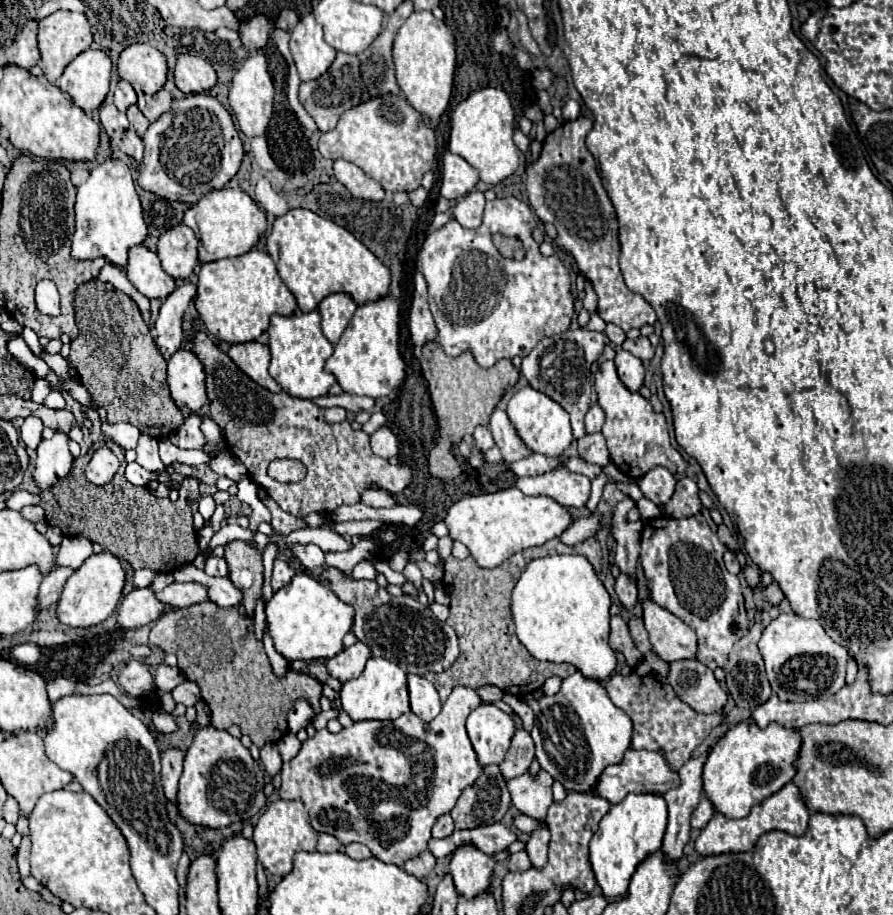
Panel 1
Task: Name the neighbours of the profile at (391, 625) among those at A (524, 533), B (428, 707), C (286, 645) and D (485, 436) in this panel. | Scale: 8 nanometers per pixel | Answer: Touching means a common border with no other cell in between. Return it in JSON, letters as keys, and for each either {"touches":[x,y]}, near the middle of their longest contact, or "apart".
{"A":"apart","B":{"touches":[415,673]},"C":{"touches":[340,599]},"D":"apart"}

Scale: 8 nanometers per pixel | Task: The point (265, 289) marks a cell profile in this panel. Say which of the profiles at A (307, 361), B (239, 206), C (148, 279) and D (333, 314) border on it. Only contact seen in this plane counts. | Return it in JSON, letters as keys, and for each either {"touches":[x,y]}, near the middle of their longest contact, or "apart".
{"A":{"touches":[281,314]},"B":{"touches":[227,257]},"C":"apart","D":"apart"}

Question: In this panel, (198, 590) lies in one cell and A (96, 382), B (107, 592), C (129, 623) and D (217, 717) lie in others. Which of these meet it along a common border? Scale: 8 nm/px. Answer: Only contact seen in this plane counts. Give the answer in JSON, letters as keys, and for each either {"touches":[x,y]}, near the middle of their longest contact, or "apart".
{"A":"apart","B":"apart","C":{"touches":[160,600]},"D":{"touches":[192,604]}}

